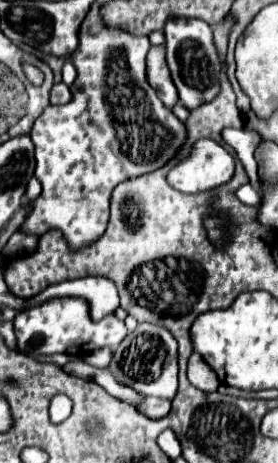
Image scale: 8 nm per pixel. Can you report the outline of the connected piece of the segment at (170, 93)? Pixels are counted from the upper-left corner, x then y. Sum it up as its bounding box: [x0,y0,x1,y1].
[146,45,178,107]

